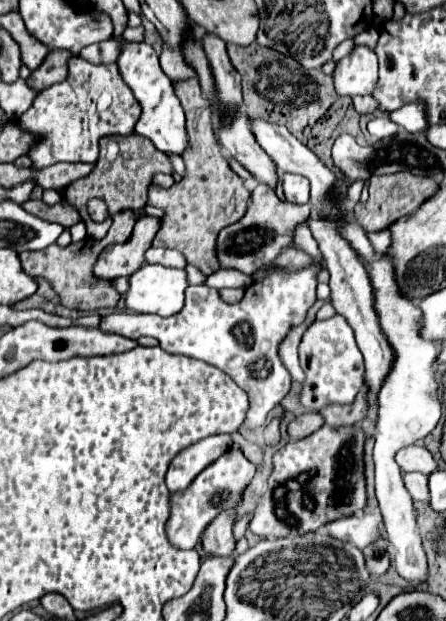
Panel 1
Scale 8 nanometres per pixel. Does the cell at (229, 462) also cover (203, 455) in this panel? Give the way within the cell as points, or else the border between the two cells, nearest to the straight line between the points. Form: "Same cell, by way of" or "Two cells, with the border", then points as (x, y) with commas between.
Two cells, with the border (170, 493), (184, 492), (184, 489), (190, 487), (191, 482), (207, 466), (213, 464), (215, 460), (218, 460), (227, 450), (235, 445)

